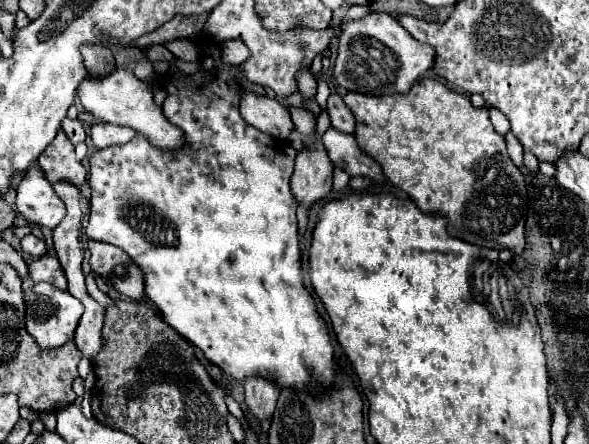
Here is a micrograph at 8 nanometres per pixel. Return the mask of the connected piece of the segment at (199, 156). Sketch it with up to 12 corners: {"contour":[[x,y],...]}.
{"contour":[[236,66],[160,76],[188,148],[90,158],[88,238],[224,374],[334,382],[296,150]]}

